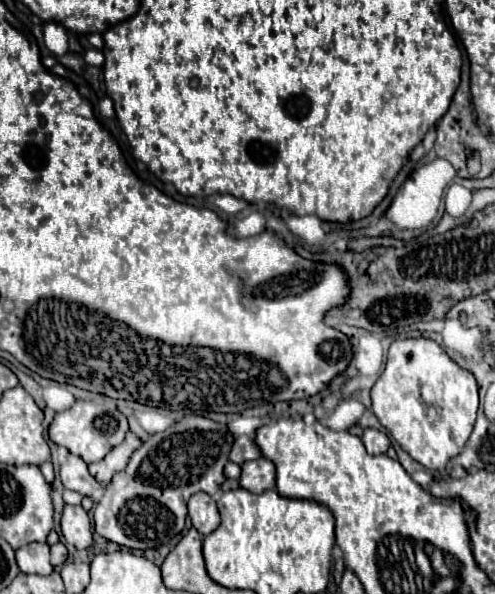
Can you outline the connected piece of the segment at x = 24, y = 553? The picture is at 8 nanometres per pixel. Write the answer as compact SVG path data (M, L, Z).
M29 543L21 547L17 553L17 565L23 573L49 575L53 565L49 563L49 545L47 543Z

